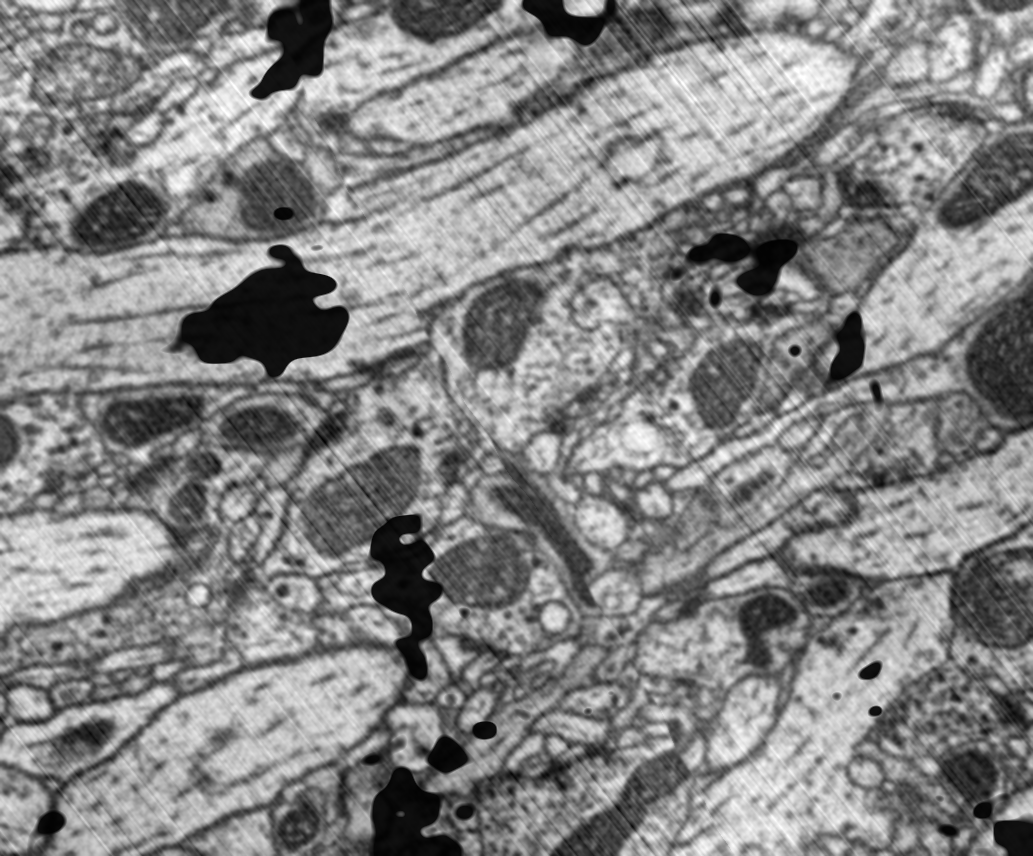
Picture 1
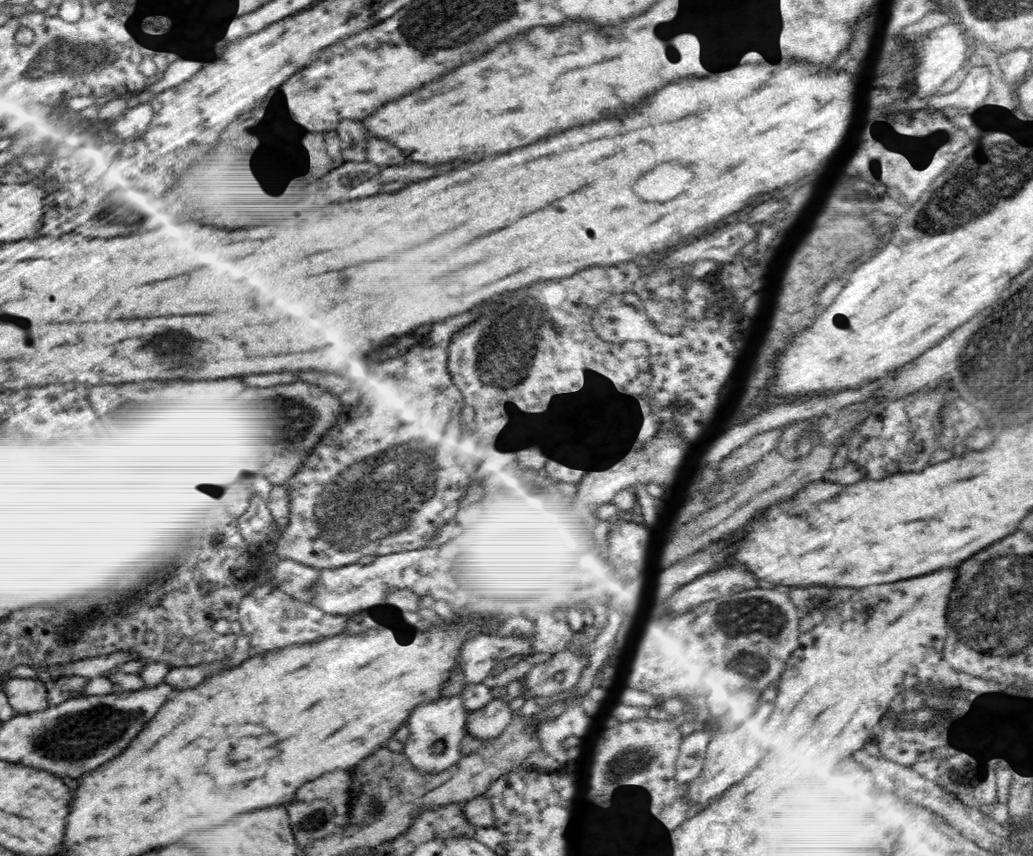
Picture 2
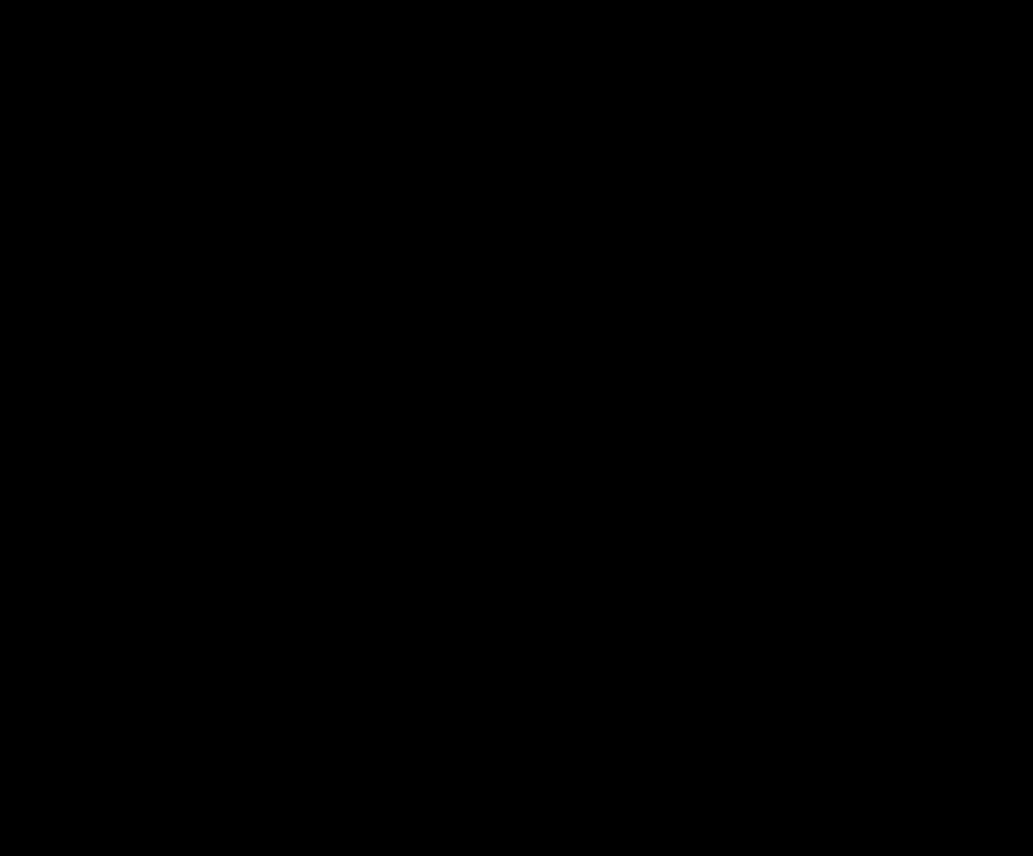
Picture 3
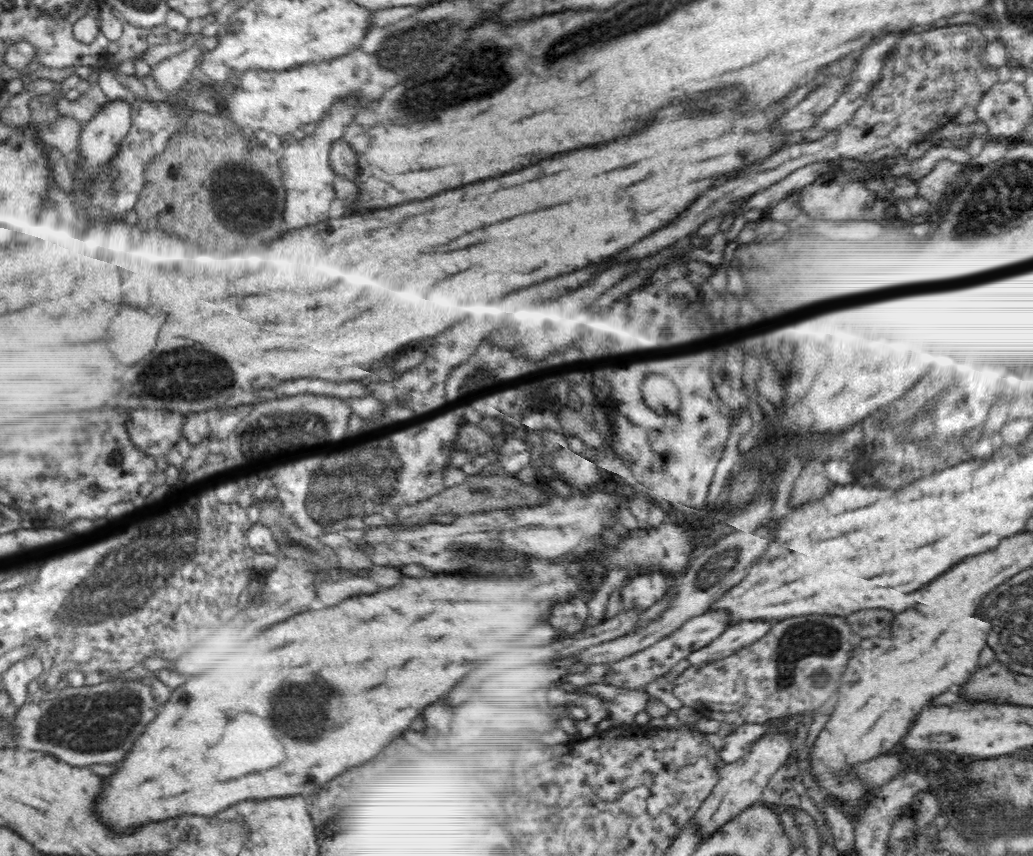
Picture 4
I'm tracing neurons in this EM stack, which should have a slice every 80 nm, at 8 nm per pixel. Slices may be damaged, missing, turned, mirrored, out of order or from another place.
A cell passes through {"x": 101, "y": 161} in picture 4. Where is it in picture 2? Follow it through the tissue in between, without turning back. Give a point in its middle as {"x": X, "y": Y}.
{"x": 133, "y": 121}

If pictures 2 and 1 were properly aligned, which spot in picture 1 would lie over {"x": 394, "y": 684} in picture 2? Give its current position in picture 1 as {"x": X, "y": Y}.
{"x": 378, "y": 687}

